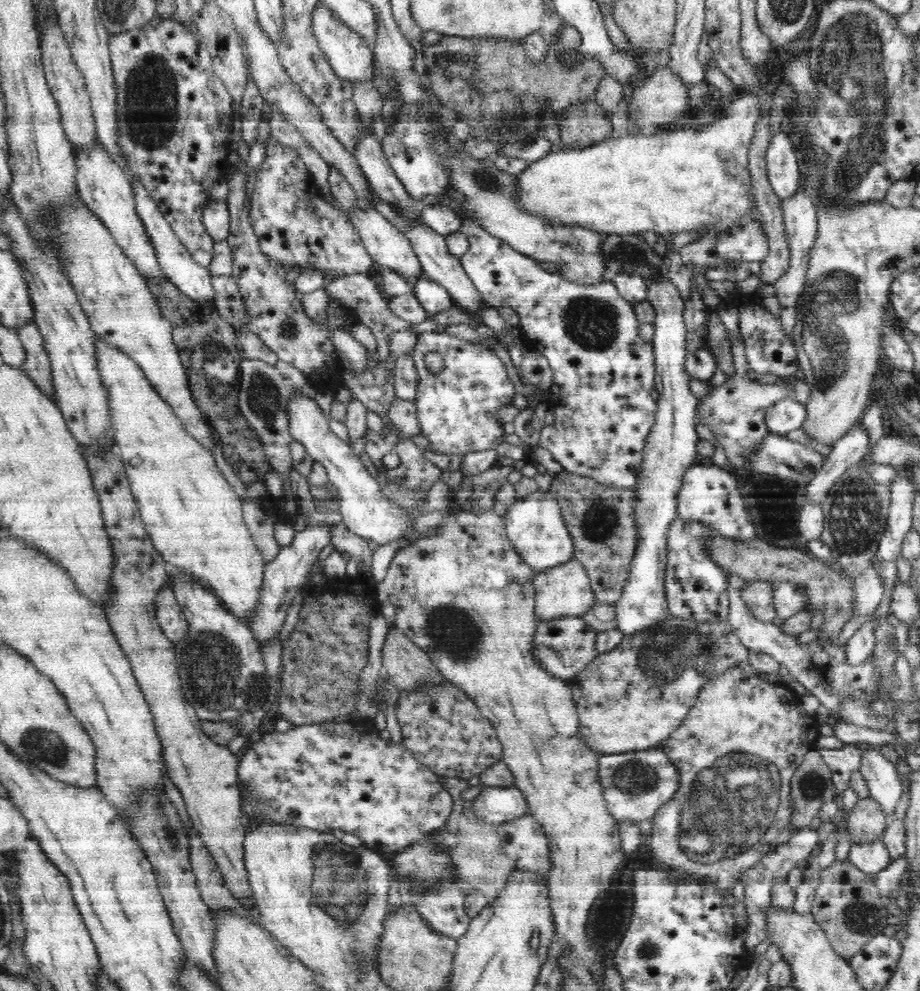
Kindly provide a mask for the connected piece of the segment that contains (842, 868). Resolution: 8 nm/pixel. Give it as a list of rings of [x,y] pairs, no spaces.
[[[836,859],[826,867],[821,874],[820,882],[813,898],[811,915],[825,932],[834,951],[844,959],[851,960],[851,956],[856,954],[872,936],[883,932],[893,910],[882,904],[874,878],[860,871],[848,859],[844,861]]]

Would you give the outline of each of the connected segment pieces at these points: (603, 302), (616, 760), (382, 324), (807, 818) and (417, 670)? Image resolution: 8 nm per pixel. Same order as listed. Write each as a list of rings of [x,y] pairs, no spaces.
[[[463,222],[459,231],[468,238],[469,242],[468,250],[459,256],[461,265],[474,286],[481,292],[483,302],[489,306],[494,306],[494,308],[510,306],[520,318],[518,328],[523,330],[523,334],[528,336],[530,342],[534,342],[536,350],[539,350],[548,359],[548,364],[552,367],[553,383],[548,390],[548,406],[552,409],[555,419],[551,425],[544,425],[541,428],[538,445],[549,450],[553,454],[554,460],[558,461],[563,470],[572,474],[574,478],[590,477],[604,486],[612,485],[612,487],[634,489],[637,481],[640,480],[640,466],[641,461],[644,460],[645,440],[656,420],[657,401],[654,401],[650,395],[650,391],[655,388],[656,376],[653,343],[642,340],[639,335],[639,328],[642,323],[636,319],[632,303],[620,296],[615,284],[611,281],[611,277],[598,282],[598,284],[576,284],[575,281],[568,280],[559,272],[554,273],[542,269],[538,261],[518,252],[476,224]]]
[[[658,746],[643,751],[628,751],[601,755],[597,760],[597,774],[605,804],[616,824],[622,821],[640,823],[653,816],[676,794],[680,775],[668,755]]]
[[[357,272],[340,278],[334,279],[326,288],[327,296],[330,301],[334,301],[340,305],[340,307],[347,308],[349,313],[355,316],[357,320],[364,323],[371,329],[373,336],[377,342],[377,355],[379,362],[389,362],[392,359],[389,349],[388,336],[392,335],[392,332],[399,332],[402,330],[409,330],[415,326],[414,323],[406,322],[398,315],[392,312],[392,309],[388,306],[387,300],[384,299],[376,282],[367,273]]]
[[[816,748],[805,754],[802,764],[796,768],[791,778],[791,798],[795,802],[791,824],[793,831],[812,824],[812,818],[826,802],[833,802],[834,781],[832,771],[820,757]]]
[[[396,626],[389,629],[384,641],[383,666],[397,689],[416,688],[416,684],[440,684],[440,680],[444,680],[428,654]]]

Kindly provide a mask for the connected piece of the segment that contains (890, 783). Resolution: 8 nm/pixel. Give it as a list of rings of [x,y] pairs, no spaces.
[[[863,745],[866,751],[863,752],[859,771],[862,773],[863,779],[869,789],[869,796],[873,798],[876,804],[880,804],[882,813],[886,813],[886,817],[894,818],[894,809],[902,796],[902,781],[898,776],[895,764],[880,753],[877,747]]]

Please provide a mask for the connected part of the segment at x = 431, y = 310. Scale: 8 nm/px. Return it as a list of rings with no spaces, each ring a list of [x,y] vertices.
[[[424,277],[415,280],[412,293],[420,301],[429,317],[448,310],[454,304],[446,288]]]

